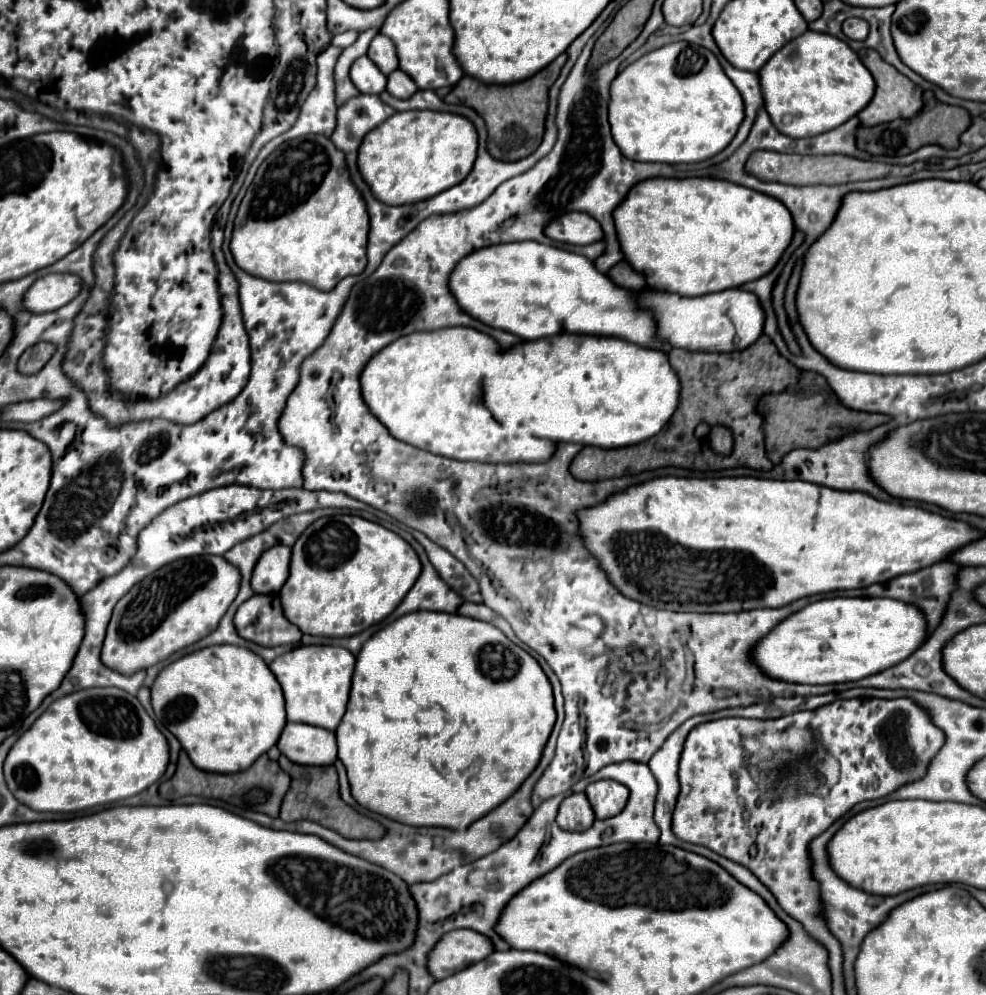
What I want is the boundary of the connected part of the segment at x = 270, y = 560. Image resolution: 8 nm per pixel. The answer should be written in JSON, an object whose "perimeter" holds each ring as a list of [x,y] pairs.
{"perimeter":[[[275,545],[267,549],[259,557],[251,575],[253,591],[257,595],[277,593],[289,577],[289,559],[291,559],[291,547]]]}

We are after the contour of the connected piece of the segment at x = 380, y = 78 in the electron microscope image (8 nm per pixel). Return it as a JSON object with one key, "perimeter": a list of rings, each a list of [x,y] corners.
{"perimeter":[[[365,55],[359,57],[351,67],[351,81],[361,93],[383,93],[387,77],[377,69],[377,65]]]}

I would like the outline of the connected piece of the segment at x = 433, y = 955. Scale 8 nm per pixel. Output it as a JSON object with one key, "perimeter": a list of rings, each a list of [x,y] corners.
{"perimeter":[[[455,929],[453,933],[445,933],[437,941],[437,947],[429,951],[429,973],[435,979],[445,979],[489,953],[493,953],[493,945],[487,937],[471,929]]]}

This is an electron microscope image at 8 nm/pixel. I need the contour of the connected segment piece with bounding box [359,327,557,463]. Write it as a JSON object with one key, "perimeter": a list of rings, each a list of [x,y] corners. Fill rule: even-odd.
{"perimeter":[[[445,327],[445,329],[437,329],[437,331],[421,331],[421,333],[411,333],[411,335],[405,335],[405,337],[399,337],[397,341],[389,343],[385,349],[381,349],[379,353],[373,355],[373,359],[367,361],[367,365],[363,367],[361,375],[359,375],[359,381],[361,381],[361,395],[363,395],[363,401],[367,403],[369,411],[387,427],[387,431],[403,441],[403,443],[409,443],[409,445],[415,445],[419,449],[425,449],[425,451],[431,451],[435,455],[443,455],[443,457],[449,457],[449,459],[457,459],[457,461],[481,461],[481,463],[513,463],[513,461],[523,461],[523,463],[541,463],[545,459],[551,457],[551,453],[555,451],[557,443],[555,441],[549,441],[549,439],[541,439],[541,437],[533,437],[531,433],[515,433],[511,431],[509,427],[503,427],[499,425],[489,413],[487,409],[483,407],[481,403],[481,385],[479,385],[479,379],[483,379],[485,373],[493,371],[499,363],[499,357],[503,351],[497,345],[497,341],[493,341],[489,335],[481,333],[481,331],[475,331],[475,329],[469,329],[469,327]]]}

